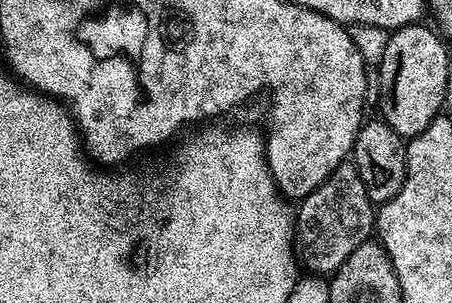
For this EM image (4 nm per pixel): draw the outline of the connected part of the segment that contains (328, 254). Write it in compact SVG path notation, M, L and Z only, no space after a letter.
M347 161L336 168L312 193L299 202L296 237L303 264L318 275L330 275L351 256L353 249L369 240L376 225L376 207L368 197L359 171Z

